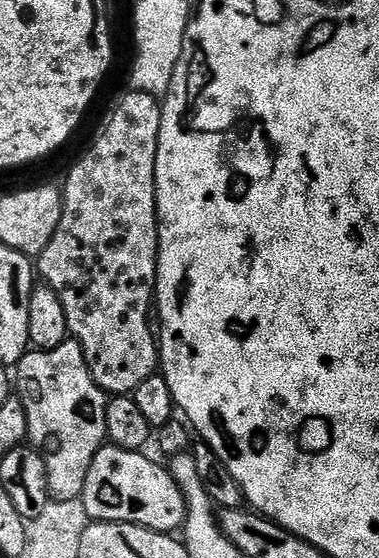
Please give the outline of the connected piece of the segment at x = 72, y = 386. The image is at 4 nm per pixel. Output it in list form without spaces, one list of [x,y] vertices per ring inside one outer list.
[[[68,340],[64,344],[60,344],[60,348],[52,348],[51,350],[35,350],[31,349],[18,361],[16,367],[16,394],[22,399],[26,415],[28,416],[28,432],[26,437],[29,445],[33,446],[38,451],[39,456],[44,460],[46,471],[48,472],[48,488],[50,489],[51,499],[55,502],[60,500],[76,500],[81,498],[84,492],[84,484],[88,476],[88,468],[92,464],[92,460],[96,456],[96,452],[102,449],[104,443],[107,441],[106,436],[106,404],[108,395],[105,390],[101,390],[96,384],[96,380],[92,376],[92,372],[88,368],[88,364],[84,360],[84,352],[80,348],[80,344],[73,340]]]

